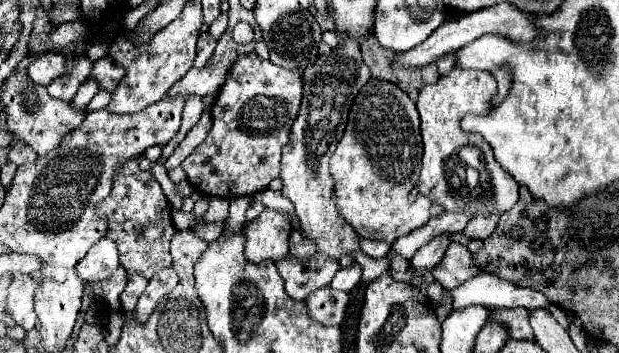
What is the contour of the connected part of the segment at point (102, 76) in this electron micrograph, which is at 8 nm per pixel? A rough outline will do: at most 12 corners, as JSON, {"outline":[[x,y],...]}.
{"outline":[[110,56],[96,60],[94,76],[102,90],[116,90],[126,74]]}

